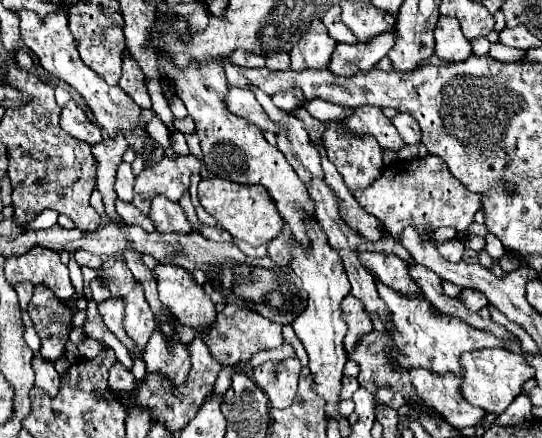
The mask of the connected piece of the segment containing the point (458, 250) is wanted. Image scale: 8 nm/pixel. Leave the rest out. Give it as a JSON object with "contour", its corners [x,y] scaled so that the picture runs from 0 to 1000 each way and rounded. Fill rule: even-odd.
{"contour":[[[836,543],[836,548],[825,548],[817,557],[803,557],[803,562],[806,562],[810,580],[821,594],[828,594],[828,598],[851,598],[851,584],[854,584],[854,571],[858,571],[851,543]]]}

